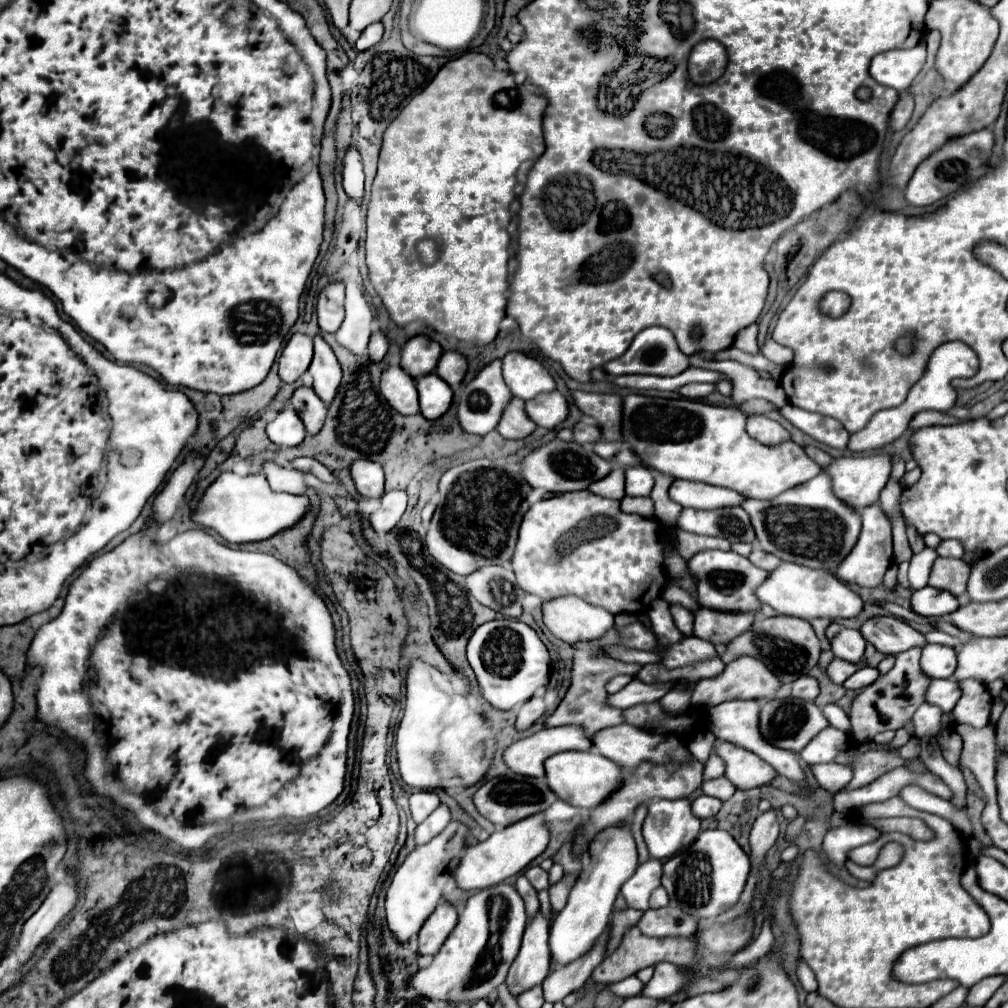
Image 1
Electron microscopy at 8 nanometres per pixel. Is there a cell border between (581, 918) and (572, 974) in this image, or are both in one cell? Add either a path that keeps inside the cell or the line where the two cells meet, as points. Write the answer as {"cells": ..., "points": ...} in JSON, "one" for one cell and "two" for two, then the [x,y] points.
{"cells":"two","points":[[552,969],[558,969],[571,964],[574,960],[578,960],[578,958],[587,954],[594,947],[598,938],[609,929]]}

